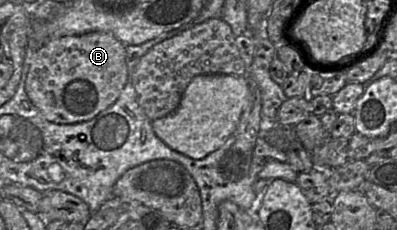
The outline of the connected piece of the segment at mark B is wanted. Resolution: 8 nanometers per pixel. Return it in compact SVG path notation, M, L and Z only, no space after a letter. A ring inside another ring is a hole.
M106 32L51 39L35 53L25 81L26 93L46 120L55 124L88 121L111 106L127 82L125 45Z

